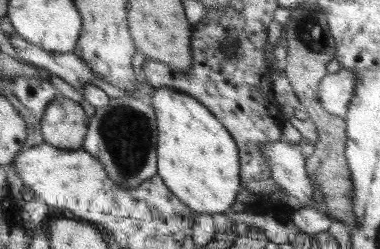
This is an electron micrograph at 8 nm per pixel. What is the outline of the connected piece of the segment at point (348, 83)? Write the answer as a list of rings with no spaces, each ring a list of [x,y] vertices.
[[[337,68],[324,76],[318,84],[319,104],[330,115],[345,117],[349,101],[353,98],[357,84],[356,72]]]

